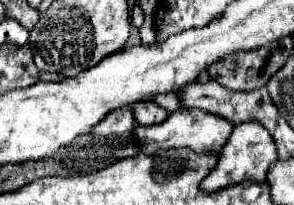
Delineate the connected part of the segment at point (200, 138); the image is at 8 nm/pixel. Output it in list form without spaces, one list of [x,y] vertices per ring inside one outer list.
[[[179,108],[171,112],[165,122],[155,126],[137,126],[133,132],[145,154],[155,154],[157,150],[169,150],[169,148],[191,148],[197,154],[207,154],[207,152],[219,152],[229,140],[231,130],[233,130],[233,124],[217,114],[209,114],[197,108],[191,108],[191,110]]]

